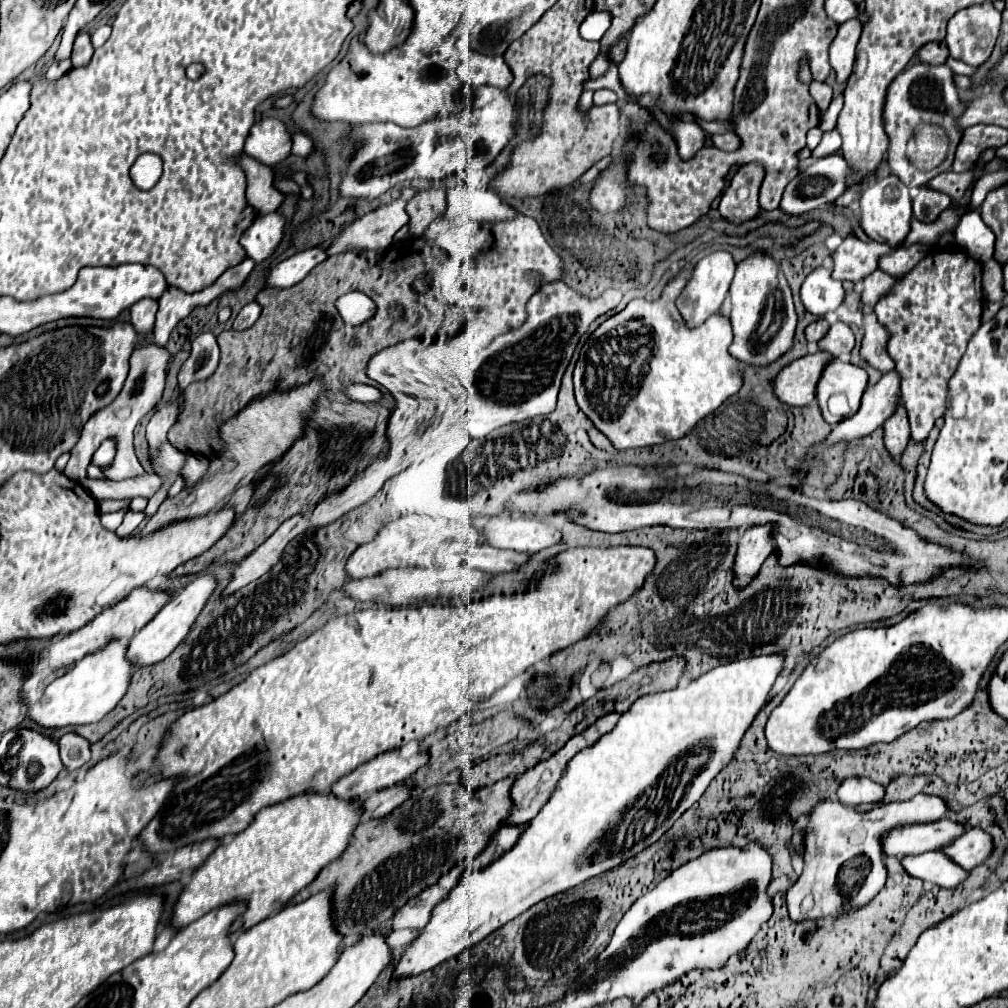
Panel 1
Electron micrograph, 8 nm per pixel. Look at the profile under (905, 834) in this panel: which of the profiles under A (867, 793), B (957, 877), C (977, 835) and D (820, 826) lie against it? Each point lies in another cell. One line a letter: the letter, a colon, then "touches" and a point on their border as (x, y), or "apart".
A: apart
B: touches (922, 852)
C: touches (957, 838)
D: touches (908, 825)

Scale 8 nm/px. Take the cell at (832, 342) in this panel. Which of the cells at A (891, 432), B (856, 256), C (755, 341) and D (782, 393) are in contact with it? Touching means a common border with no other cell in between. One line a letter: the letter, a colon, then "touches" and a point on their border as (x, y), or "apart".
A: apart
B: apart
C: apart
D: touches (825, 352)

